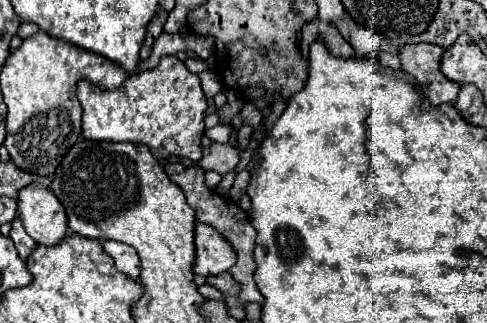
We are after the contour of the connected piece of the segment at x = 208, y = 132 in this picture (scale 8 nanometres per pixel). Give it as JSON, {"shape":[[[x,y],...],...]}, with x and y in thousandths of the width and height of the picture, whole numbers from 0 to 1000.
{"shape":[[[448,384],[439,396],[423,399],[419,415],[441,443],[466,443],[478,406],[478,387]]]}

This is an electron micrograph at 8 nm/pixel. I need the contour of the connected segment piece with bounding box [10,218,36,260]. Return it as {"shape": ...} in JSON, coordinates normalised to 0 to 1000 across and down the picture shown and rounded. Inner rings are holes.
{"shape":[[[29,675],[29,681],[25,681],[21,737],[25,737],[25,749],[29,749],[33,774],[37,774],[37,793],[41,793],[45,805],[53,805],[53,799],[57,799],[57,786],[70,774],[74,749],[53,724],[53,712],[49,712],[49,700],[41,693],[41,681],[37,681],[37,675]]]}

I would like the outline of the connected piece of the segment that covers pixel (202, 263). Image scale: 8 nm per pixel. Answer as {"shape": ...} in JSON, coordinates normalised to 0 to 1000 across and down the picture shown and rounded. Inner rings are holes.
{"shape":[[[402,687],[398,693],[398,824],[394,842],[411,854],[444,854],[468,842],[485,811],[485,780],[435,700]]]}

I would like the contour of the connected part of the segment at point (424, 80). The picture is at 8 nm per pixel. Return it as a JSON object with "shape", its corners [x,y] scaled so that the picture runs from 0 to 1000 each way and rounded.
{"shape":[[[867,130],[867,136],[842,136],[825,142],[817,161],[817,180],[825,192],[825,217],[838,223],[858,248],[871,291],[891,328],[903,328],[912,316],[932,316],[945,279],[945,260],[920,248],[903,223],[903,173],[912,149]]]}

